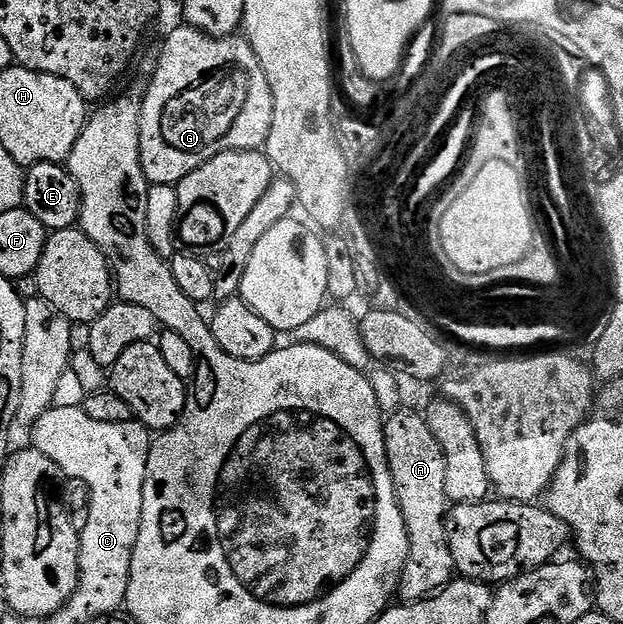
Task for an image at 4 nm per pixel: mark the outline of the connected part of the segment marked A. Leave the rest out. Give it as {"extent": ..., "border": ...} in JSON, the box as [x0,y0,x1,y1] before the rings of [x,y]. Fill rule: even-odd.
{"extent":[383,410,456,601],"border":[[[405,410],[390,412],[383,424],[383,432],[397,501],[409,533],[409,557],[399,578],[397,595],[400,600],[414,601],[442,591],[452,582],[456,570],[447,540],[449,504],[445,493],[445,453],[427,424],[426,414],[422,410]]]}

